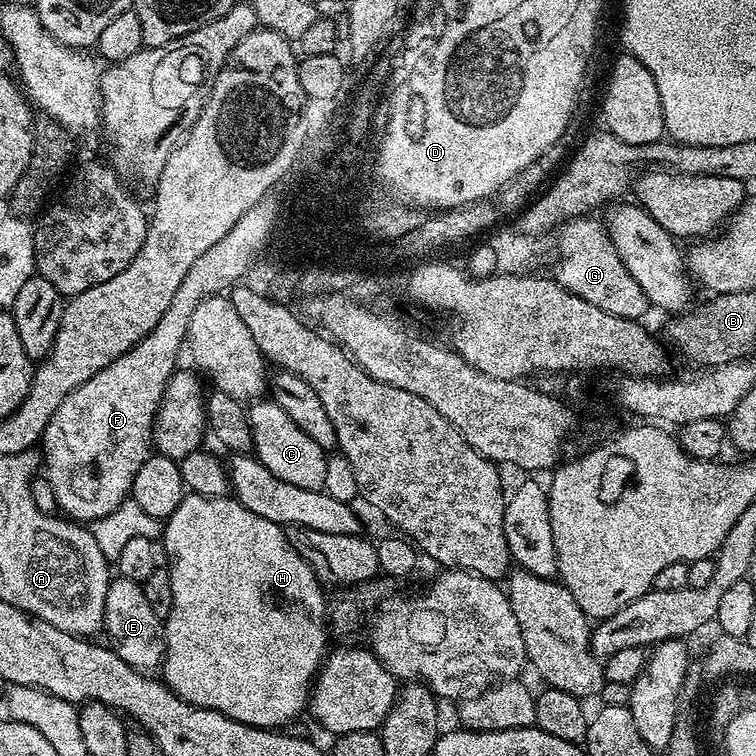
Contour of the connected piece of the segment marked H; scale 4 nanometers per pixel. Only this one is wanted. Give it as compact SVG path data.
M185 495L184 500L170 514L170 518L162 528L162 548L168 551L172 559L170 563L170 586L174 586L174 606L170 610L164 625L164 662L162 665L162 679L170 691L178 694L186 702L199 708L209 708L221 712L223 716L234 718L243 724L255 728L283 729L301 711L308 707L308 698L312 690L316 673L324 663L326 653L329 651L330 632L326 627L326 592L322 582L316 577L316 572L307 562L290 546L287 531L274 522L266 522L266 518L258 518L258 514L250 514L246 506L242 506L235 498L219 496L206 498L205 496Z

